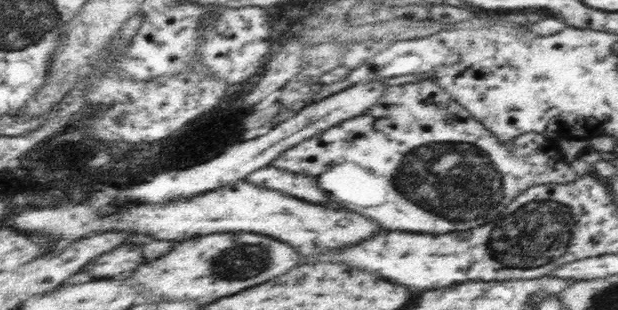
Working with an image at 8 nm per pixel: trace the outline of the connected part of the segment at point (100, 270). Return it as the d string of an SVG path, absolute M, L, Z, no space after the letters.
M125 244L125 246L111 250L109 254L95 258L91 264L85 266L85 272L91 278L113 278L125 272L133 272L139 262L143 262L141 246Z

